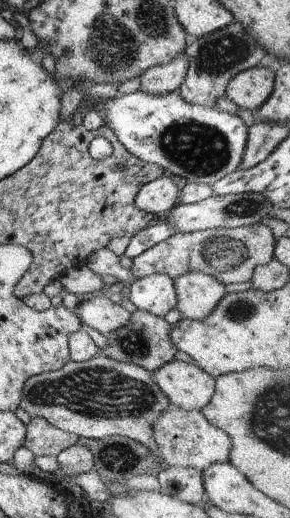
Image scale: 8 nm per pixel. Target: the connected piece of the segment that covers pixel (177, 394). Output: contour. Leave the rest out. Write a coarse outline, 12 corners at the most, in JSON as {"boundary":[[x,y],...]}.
{"boundary":[[181,360],[153,377],[170,403],[201,410],[216,377]]}

